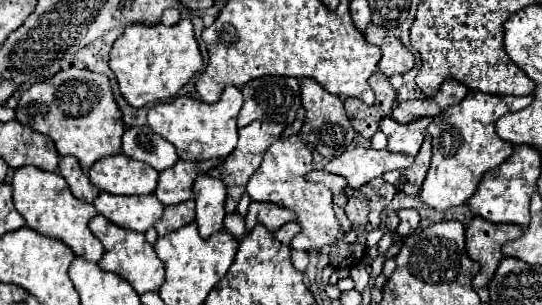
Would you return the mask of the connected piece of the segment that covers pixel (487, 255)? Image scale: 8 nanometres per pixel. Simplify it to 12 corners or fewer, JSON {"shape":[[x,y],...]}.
{"shape":[[474,217],[466,227],[468,257],[482,267],[472,287],[496,273],[504,243],[518,239],[520,225]]}

